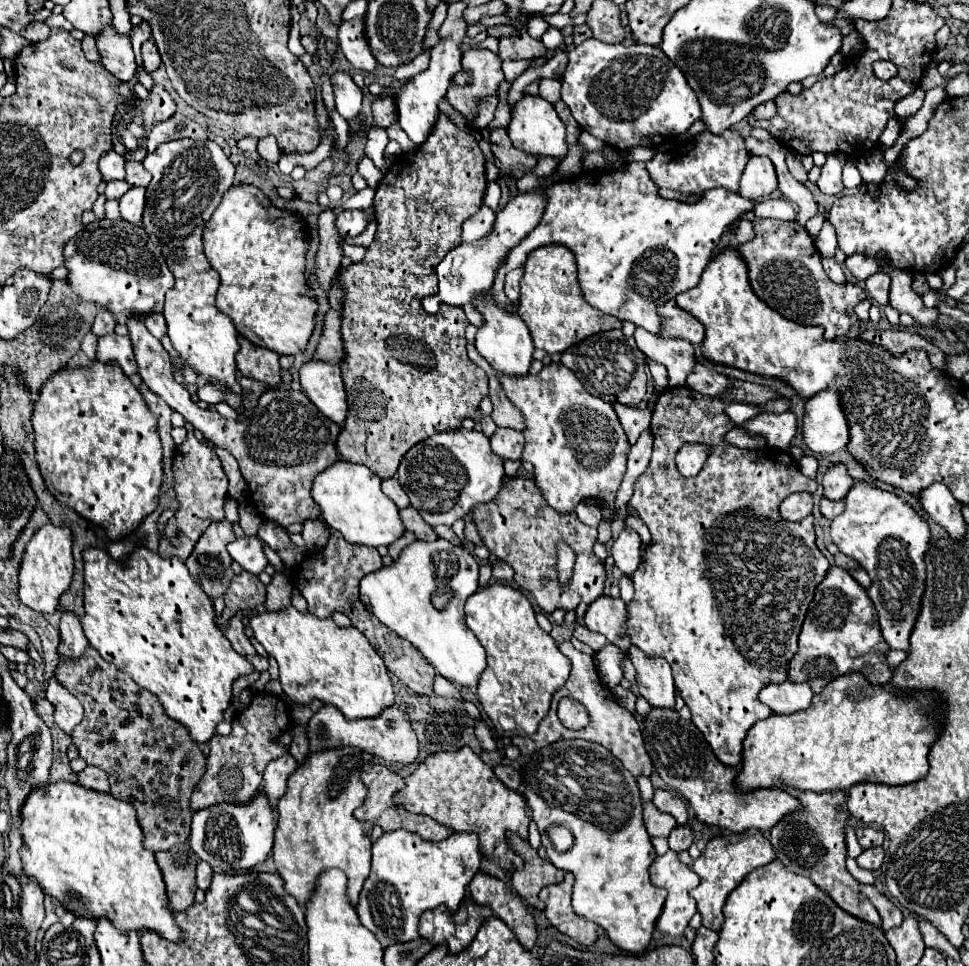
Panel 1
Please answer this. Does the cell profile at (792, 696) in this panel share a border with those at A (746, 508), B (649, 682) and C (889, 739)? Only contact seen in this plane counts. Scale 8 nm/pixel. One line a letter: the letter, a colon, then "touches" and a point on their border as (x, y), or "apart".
A: touches (762, 689)
B: apart
C: touches (795, 712)

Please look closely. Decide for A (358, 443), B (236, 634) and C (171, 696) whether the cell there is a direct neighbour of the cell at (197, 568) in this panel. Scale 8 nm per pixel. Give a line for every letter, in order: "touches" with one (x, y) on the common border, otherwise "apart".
A: apart
B: apart
C: touches (196, 582)

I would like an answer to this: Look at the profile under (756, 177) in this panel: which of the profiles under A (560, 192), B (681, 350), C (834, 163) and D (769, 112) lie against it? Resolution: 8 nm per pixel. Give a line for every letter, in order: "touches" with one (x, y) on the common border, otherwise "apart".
A: touches (746, 197)
B: apart
C: apart
D: apart

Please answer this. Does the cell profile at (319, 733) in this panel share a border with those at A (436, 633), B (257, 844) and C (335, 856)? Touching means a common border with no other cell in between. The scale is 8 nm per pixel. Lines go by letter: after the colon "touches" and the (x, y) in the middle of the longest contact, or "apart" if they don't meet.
A: apart
B: apart
C: touches (338, 748)

